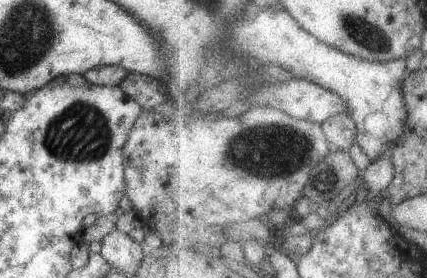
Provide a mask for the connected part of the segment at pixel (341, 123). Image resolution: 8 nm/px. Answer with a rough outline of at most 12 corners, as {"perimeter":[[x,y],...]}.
{"perimeter":[[350,112],[323,122],[333,148],[350,151],[359,128]]}

